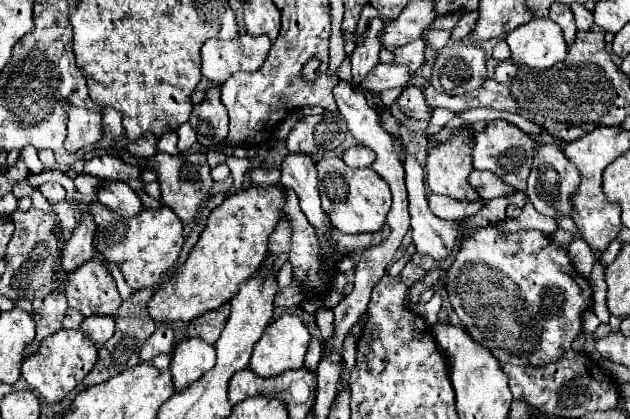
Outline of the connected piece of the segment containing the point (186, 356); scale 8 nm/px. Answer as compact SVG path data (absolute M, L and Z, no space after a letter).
M200 337L184 339L176 345L170 371L176 391L182 391L186 385L198 381L206 371L210 371L216 363L216 349L208 345Z

